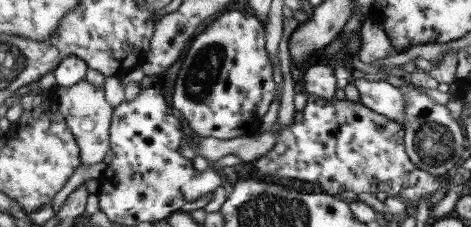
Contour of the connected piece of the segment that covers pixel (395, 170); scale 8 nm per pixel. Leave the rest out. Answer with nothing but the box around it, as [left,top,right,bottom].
[252,94,452,209]

